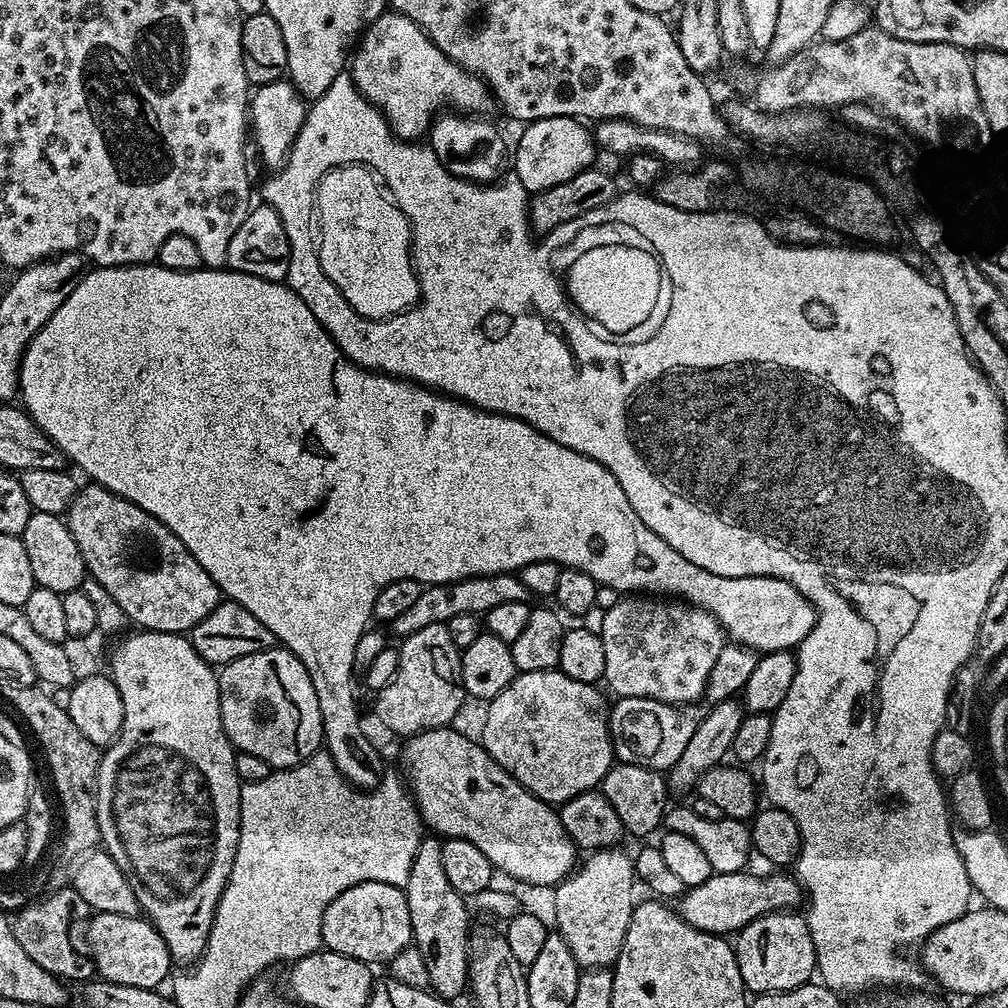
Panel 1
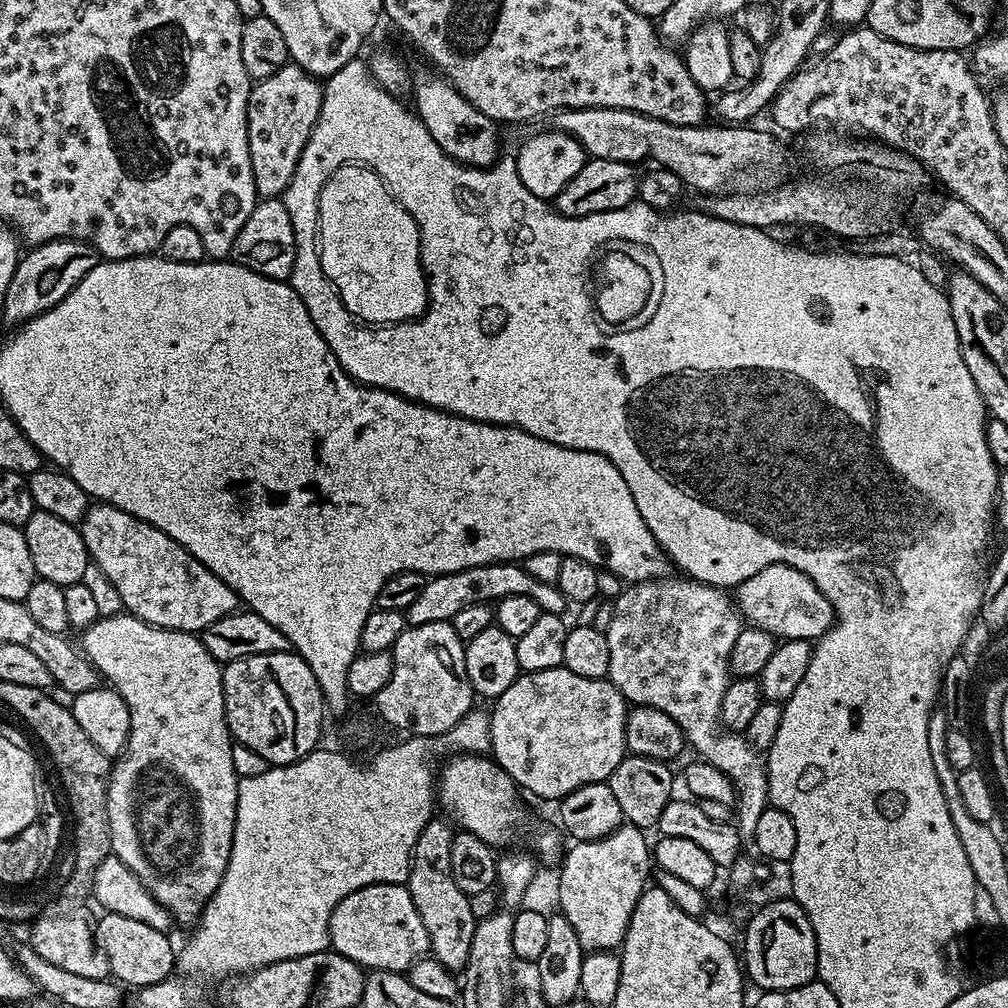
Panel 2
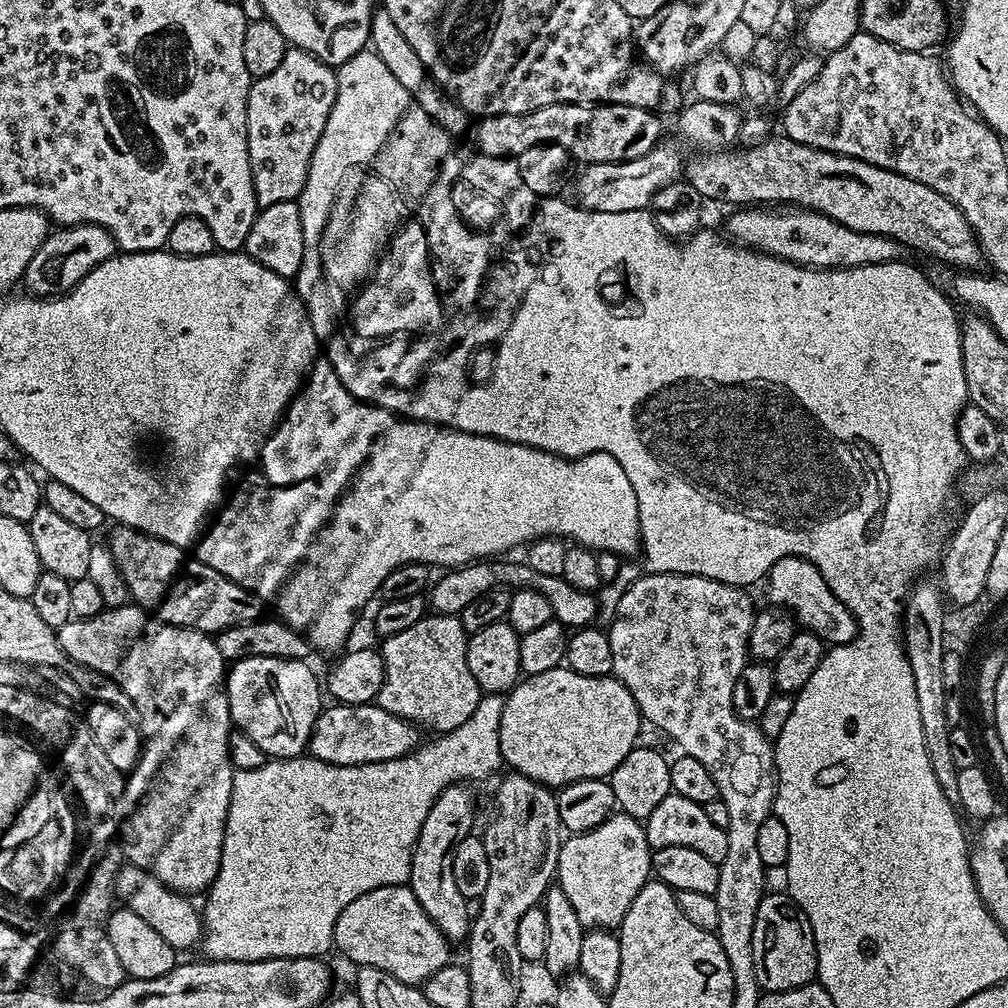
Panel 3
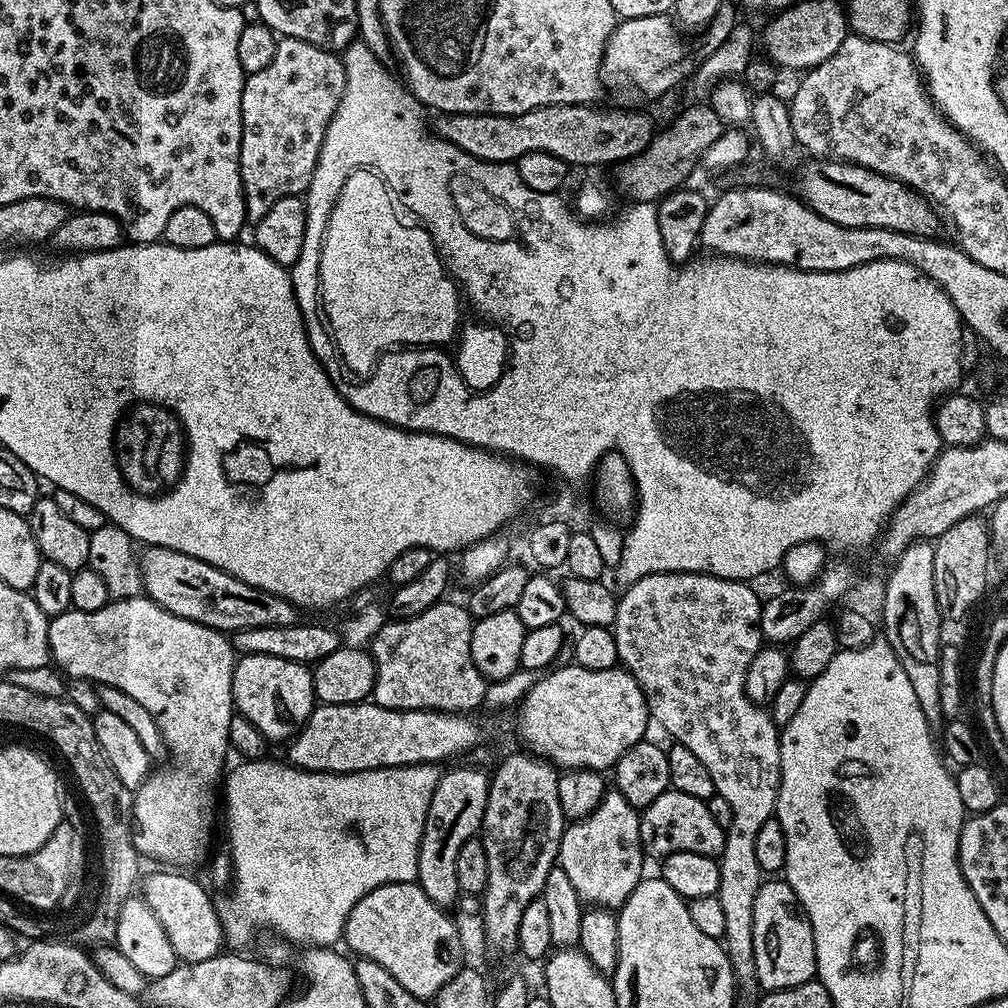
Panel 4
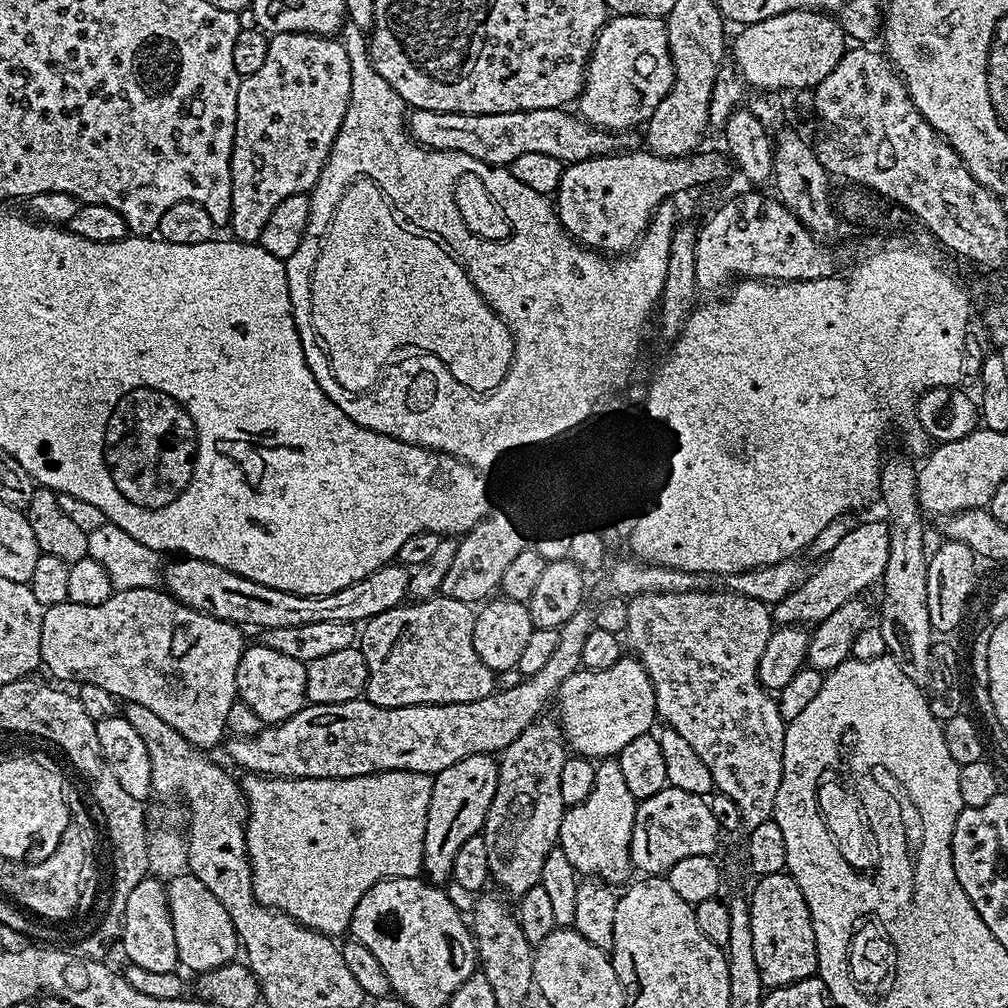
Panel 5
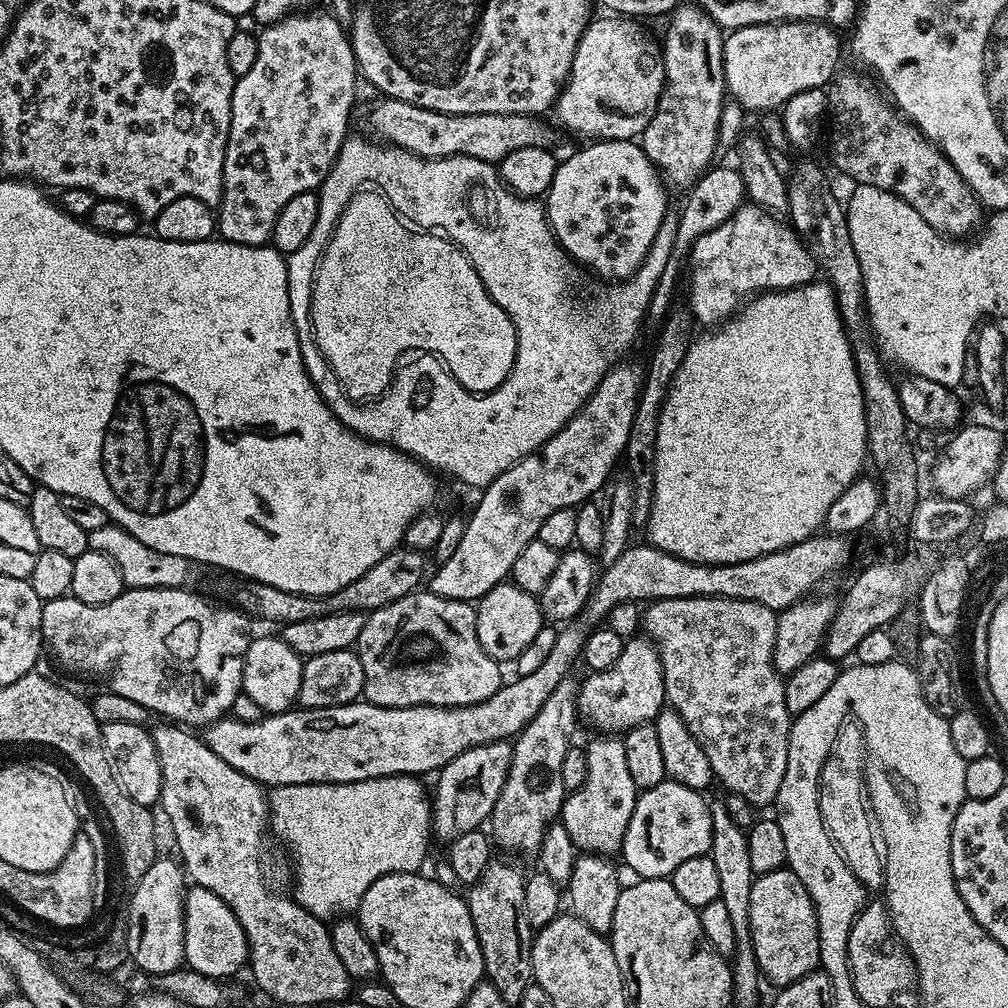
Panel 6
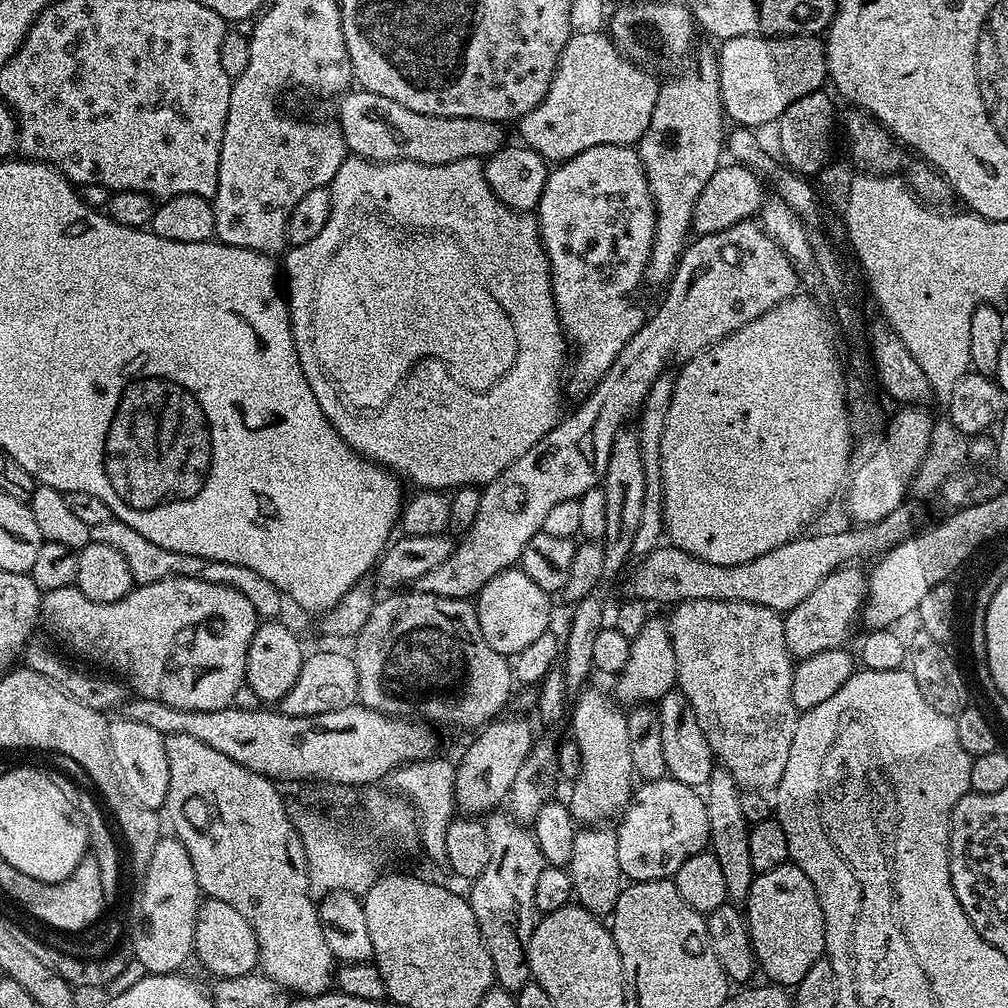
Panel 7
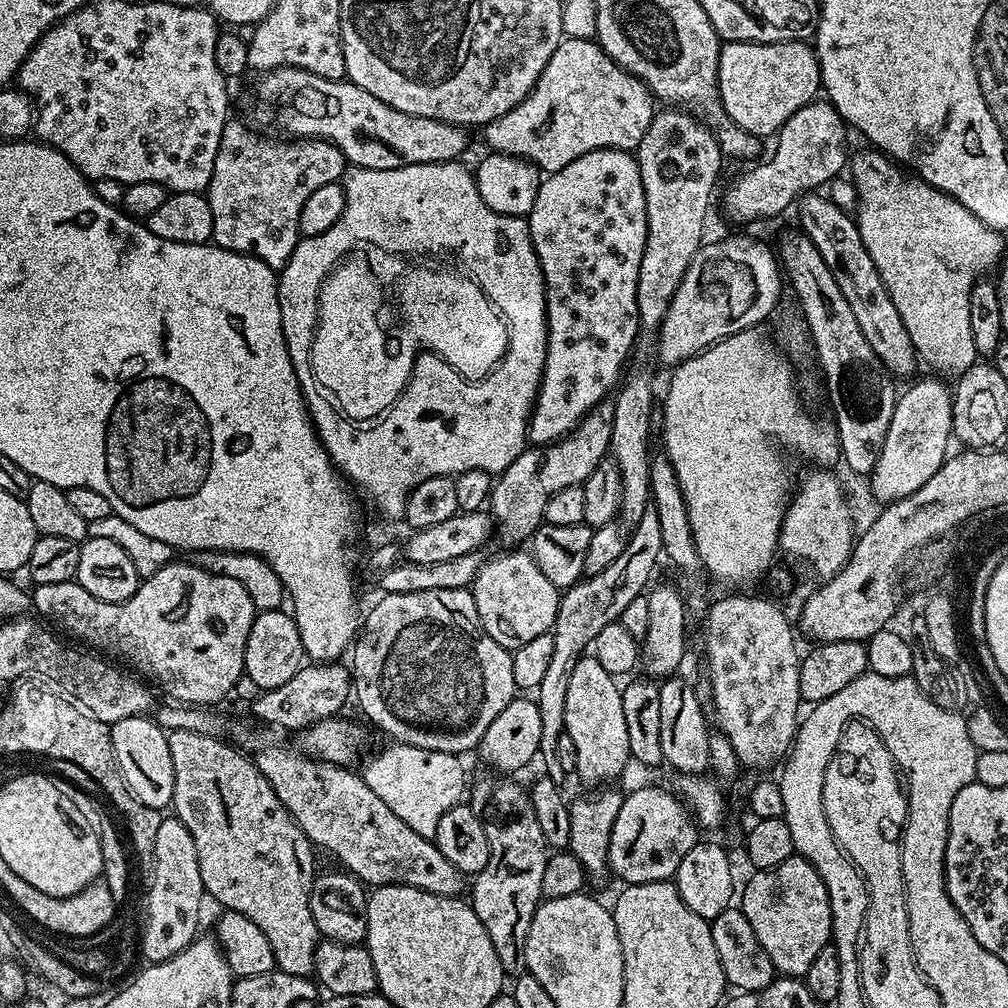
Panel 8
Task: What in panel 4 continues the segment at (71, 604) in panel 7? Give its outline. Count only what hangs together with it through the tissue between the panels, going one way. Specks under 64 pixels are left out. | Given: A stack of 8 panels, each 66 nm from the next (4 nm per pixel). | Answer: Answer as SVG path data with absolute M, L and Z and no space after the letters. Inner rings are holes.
M141 594L131 596L125 600L112 600L106 606L102 606L102 610L86 610L83 612L77 608L72 608L51 617L48 622L48 651L51 663L53 665L56 663L65 672L65 677L77 680L91 680L97 685L109 684L118 690L122 690L122 694L130 694L130 698L135 698L142 706L146 706L146 710L150 710L150 714L154 718L154 722L158 722L158 730L160 731L160 737L164 740L165 749L170 753L170 756L173 756L180 763L180 768L160 768L157 772L156 769L149 771L140 787L135 789L130 816L134 821L135 828L132 833L132 843L136 845L137 852L140 853L141 857L148 859L149 856L152 860L161 860L164 863L161 865L175 866L180 870L187 869L189 867L187 864L202 859L204 855L207 857L209 855L208 843L212 840L212 791L215 788L217 791L218 781L226 768L224 759L230 756L228 731L230 730L230 718L234 715L232 679L234 678L234 670L238 659L238 653L233 648L231 639L216 628L202 626L198 622L190 622L186 618L178 618L178 614L170 614L170 610L158 606L158 602L151 600L148 595Z

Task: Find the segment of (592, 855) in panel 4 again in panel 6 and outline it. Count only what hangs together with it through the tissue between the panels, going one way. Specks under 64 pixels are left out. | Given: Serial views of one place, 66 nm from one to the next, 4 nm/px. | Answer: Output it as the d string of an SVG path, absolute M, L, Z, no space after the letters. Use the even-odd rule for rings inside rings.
M612 734L597 735L597 740L586 744L584 753L588 759L586 782L577 792L568 792L560 808L559 823L566 826L577 849L584 854L615 857L623 849L626 826L634 814L638 789L626 763L623 739Z

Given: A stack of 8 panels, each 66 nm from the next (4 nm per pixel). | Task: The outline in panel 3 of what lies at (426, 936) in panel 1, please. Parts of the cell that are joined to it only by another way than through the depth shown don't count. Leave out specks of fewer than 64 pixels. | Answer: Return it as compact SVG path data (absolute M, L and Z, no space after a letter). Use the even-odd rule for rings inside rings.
M459 783L445 788L444 793L434 802L434 806L430 806L430 814L426 814L426 822L422 822L418 842L412 851L410 878L407 883L414 898L418 898L422 910L426 910L426 914L450 942L467 941L473 921L470 902L458 891L458 885L454 883L454 850L458 842L462 842L462 838L473 835L472 819L476 816L472 792L464 787L468 786Z

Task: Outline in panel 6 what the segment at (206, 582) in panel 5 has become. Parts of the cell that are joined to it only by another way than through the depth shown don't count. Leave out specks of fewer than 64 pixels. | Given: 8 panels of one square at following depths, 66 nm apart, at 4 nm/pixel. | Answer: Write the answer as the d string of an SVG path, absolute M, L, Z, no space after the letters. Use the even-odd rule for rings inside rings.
M399 547L394 549L382 562L370 566L362 578L350 582L350 586L342 586L329 596L299 596L286 590L278 590L274 586L257 584L255 582L236 582L232 588L231 603L249 617L257 616L260 620L273 620L277 626L285 622L302 622L306 618L329 616L335 612L363 612L365 614L376 611L390 602L398 602L398 598L410 595L421 587L424 576L425 553L416 552L413 548Z

